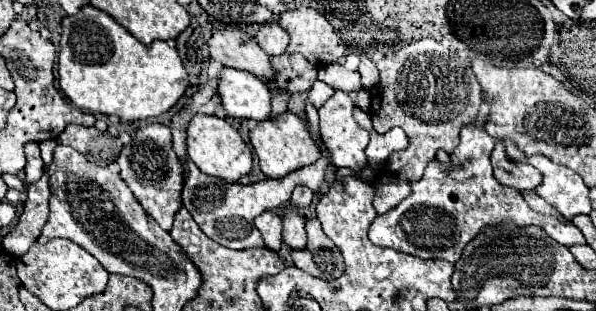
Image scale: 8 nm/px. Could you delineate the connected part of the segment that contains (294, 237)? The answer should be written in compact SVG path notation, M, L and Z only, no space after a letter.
M283 206L283 242L289 244L293 250L307 244L305 218L293 206Z

